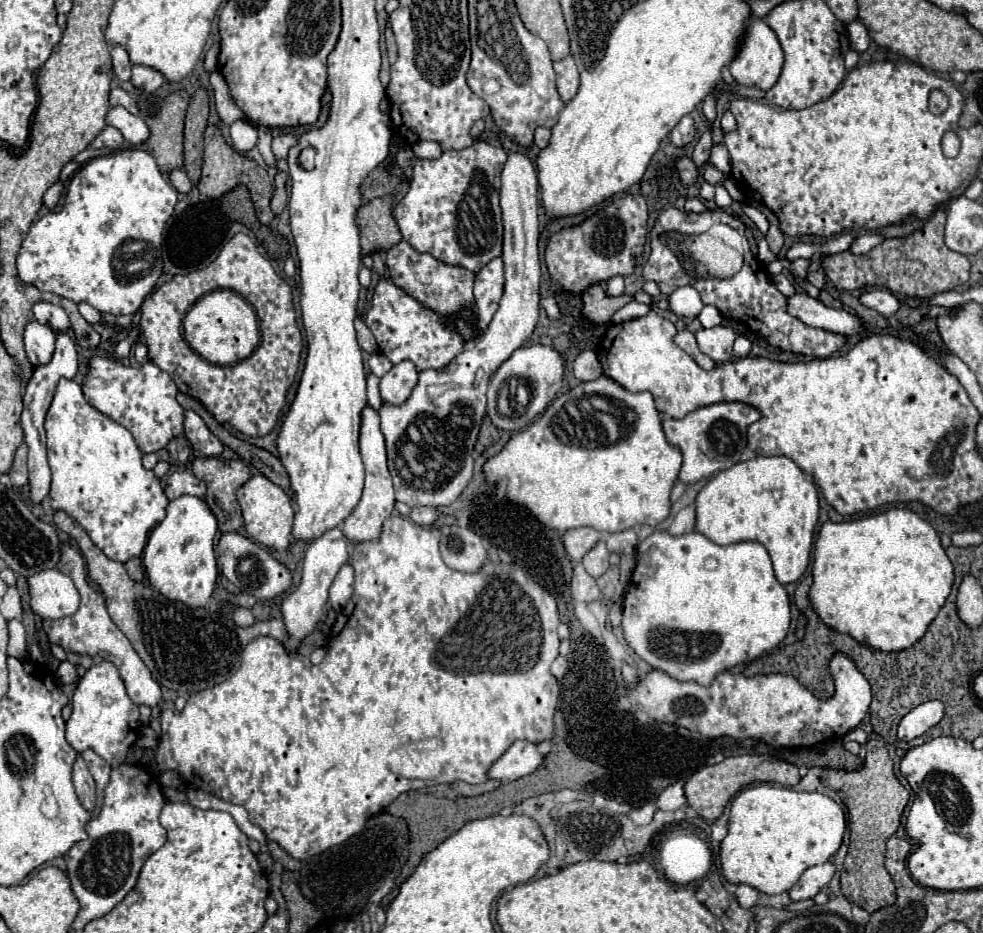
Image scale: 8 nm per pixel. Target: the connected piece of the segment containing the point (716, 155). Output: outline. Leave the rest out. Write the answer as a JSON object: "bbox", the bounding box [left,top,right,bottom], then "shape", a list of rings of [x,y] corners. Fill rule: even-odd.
{"bbox":[711,144,731,174],"shape":[[[723,144],[713,146],[713,152],[711,152],[711,164],[713,164],[715,168],[719,168],[721,172],[725,172],[725,174],[731,172],[729,156],[727,156],[727,148],[723,148]]]}

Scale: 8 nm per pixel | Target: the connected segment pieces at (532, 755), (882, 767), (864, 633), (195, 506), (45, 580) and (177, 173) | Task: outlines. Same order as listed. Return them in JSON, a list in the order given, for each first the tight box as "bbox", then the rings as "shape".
[{"bbox":[487,742,543,780],"shape":[[[515,742],[493,766],[487,776],[491,780],[517,780],[537,770],[543,762],[543,756],[537,752],[537,746],[531,742]]]},{"bbox":[821,740,909,914],"shape":[[[869,740],[865,744],[865,766],[855,772],[843,772],[825,768],[821,784],[833,788],[847,806],[851,844],[841,874],[841,892],[853,904],[861,906],[869,914],[885,906],[895,904],[895,884],[885,870],[885,844],[901,824],[901,814],[909,802],[909,792],[899,784],[893,772],[893,760],[881,740]]]},{"bbox":[809,508,955,652],"shape":[[[891,508],[873,516],[851,522],[825,522],[815,542],[813,586],[809,598],[819,618],[837,632],[851,634],[871,648],[897,652],[913,646],[923,638],[955,582],[953,564],[947,558],[935,528],[909,508]]]},{"bbox":[143,496,217,608],"shape":[[[181,496],[171,500],[165,520],[151,530],[145,546],[143,564],[149,582],[169,600],[181,600],[191,608],[205,606],[217,582],[217,562],[213,552],[217,528],[217,518],[203,498]]]},{"bbox":[29,570,79,618],"shape":[[[41,570],[29,578],[31,610],[41,618],[73,616],[79,608],[79,592],[69,576],[59,570]]]},{"bbox":[169,168,191,194],"shape":[[[183,168],[173,170],[173,172],[169,174],[169,180],[171,180],[171,184],[173,184],[179,192],[183,192],[183,194],[187,194],[187,192],[191,190],[189,178],[187,178],[187,174],[185,174],[185,170],[183,170]]]}]

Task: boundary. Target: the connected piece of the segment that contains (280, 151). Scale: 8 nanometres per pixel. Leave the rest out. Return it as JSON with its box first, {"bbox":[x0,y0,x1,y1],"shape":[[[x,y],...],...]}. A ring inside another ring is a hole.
{"bbox":[273,134,297,160],"shape":[[[281,134],[273,140],[273,152],[277,156],[277,160],[285,160],[287,158],[287,152],[291,146],[297,144],[297,138],[293,134]]]}

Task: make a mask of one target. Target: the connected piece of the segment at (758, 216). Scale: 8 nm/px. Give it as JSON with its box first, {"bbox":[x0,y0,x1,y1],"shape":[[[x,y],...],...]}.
{"bbox":[743,204,769,234],"shape":[[[743,204],[743,212],[757,224],[757,228],[759,228],[763,234],[767,234],[767,228],[769,228],[767,218],[765,218],[757,208],[753,208],[753,206],[749,206],[749,204]]]}

